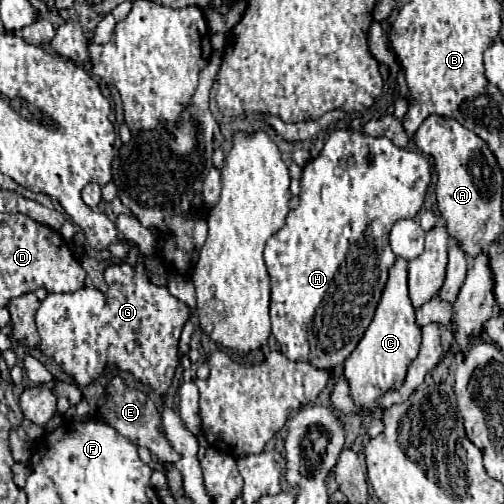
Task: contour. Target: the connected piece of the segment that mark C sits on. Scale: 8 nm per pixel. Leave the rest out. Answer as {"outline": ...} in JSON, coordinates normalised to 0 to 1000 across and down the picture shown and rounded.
{"outline":[[[788,510],[780,530],[772,534],[772,554],[764,562],[756,597],[744,613],[744,629],[728,649],[720,673],[712,677],[704,696],[685,712],[681,724],[704,804],[736,819],[744,812],[748,792],[760,780],[792,772],[815,716],[831,700],[831,688],[835,688],[835,649],[823,641],[823,613],[815,605],[808,577],[808,518]]]}

